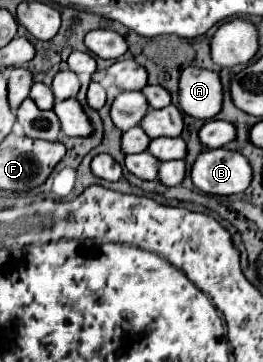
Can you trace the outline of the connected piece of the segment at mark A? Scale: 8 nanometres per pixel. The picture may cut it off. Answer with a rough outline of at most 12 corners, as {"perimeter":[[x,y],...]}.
{"perimeter":[[185,67],[179,109],[197,119],[221,111],[215,71]]}

